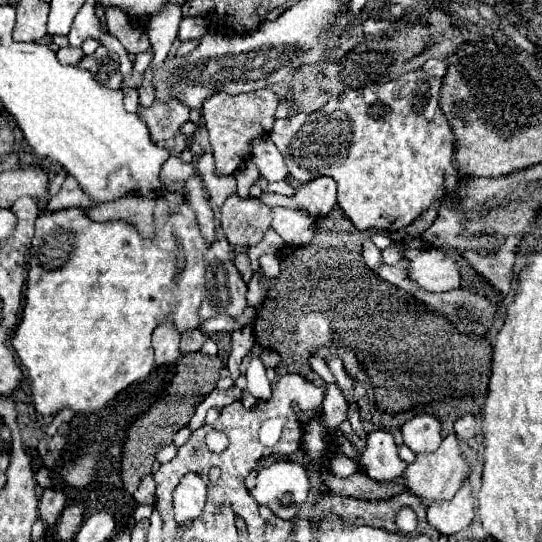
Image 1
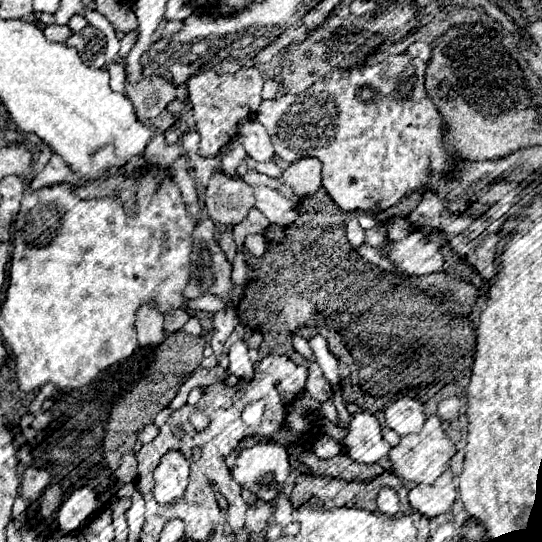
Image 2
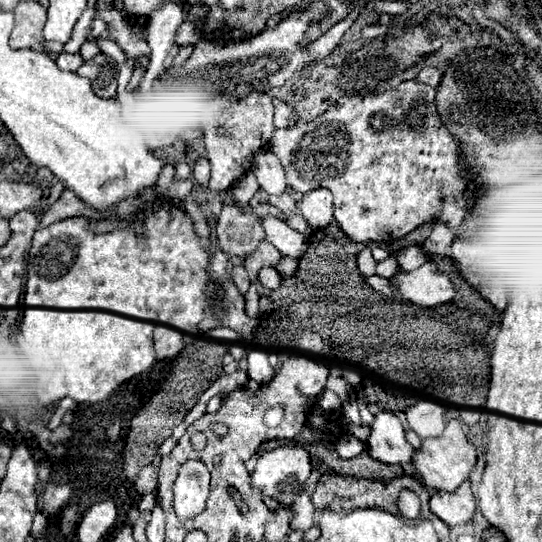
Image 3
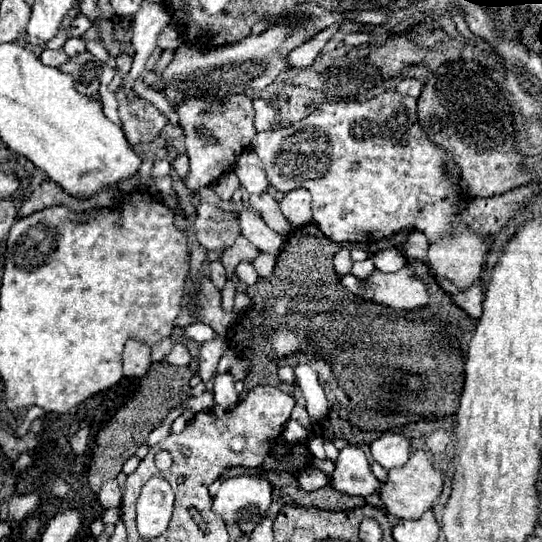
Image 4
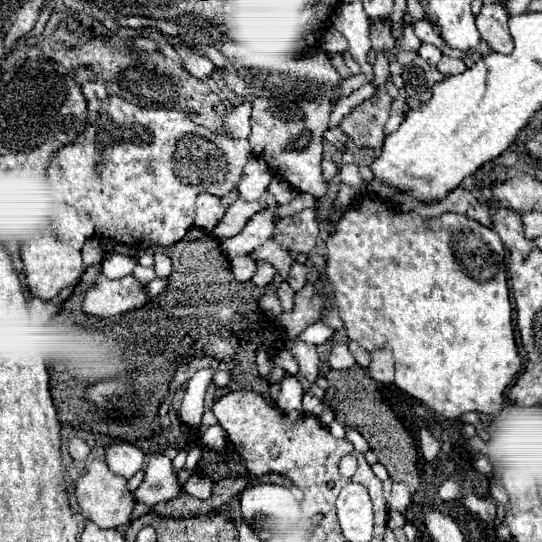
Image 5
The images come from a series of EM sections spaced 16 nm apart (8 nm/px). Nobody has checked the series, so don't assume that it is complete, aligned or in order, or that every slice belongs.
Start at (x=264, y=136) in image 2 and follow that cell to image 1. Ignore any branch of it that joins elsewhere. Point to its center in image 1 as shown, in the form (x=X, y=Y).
(x=267, y=155)

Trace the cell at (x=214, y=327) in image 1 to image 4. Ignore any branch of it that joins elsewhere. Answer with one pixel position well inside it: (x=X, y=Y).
(x=200, y=332)

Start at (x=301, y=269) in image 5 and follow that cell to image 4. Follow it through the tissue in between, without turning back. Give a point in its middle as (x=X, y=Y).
(x=218, y=275)

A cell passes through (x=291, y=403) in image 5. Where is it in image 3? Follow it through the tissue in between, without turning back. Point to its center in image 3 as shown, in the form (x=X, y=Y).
(x=258, y=359)

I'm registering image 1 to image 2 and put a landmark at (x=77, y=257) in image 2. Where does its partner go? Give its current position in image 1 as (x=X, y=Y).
(x=93, y=279)

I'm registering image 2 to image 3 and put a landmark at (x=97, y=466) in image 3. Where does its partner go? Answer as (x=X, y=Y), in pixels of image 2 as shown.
(x=77, y=452)

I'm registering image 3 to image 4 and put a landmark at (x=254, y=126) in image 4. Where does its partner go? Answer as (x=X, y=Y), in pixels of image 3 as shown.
(x=272, y=123)

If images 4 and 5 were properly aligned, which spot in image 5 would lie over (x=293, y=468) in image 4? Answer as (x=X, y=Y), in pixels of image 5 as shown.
(x=217, y=475)

